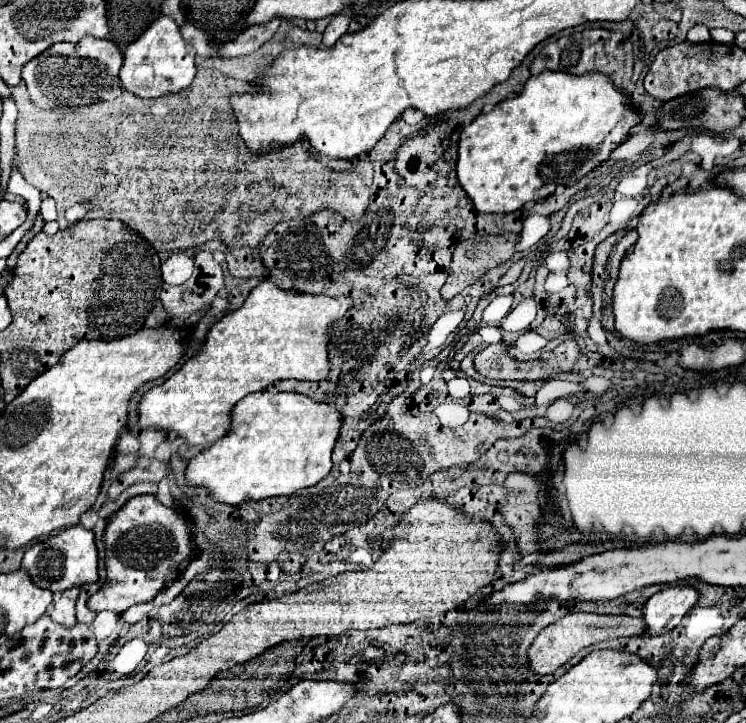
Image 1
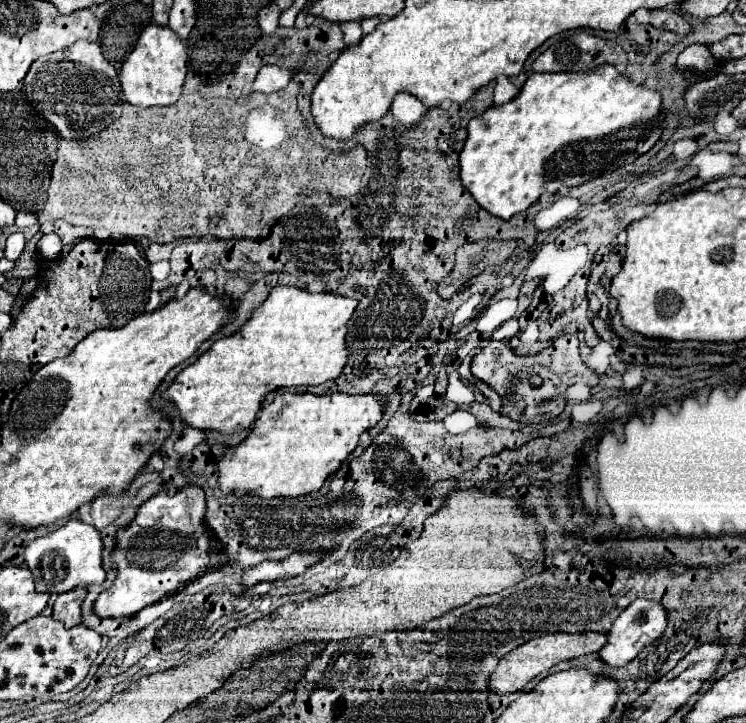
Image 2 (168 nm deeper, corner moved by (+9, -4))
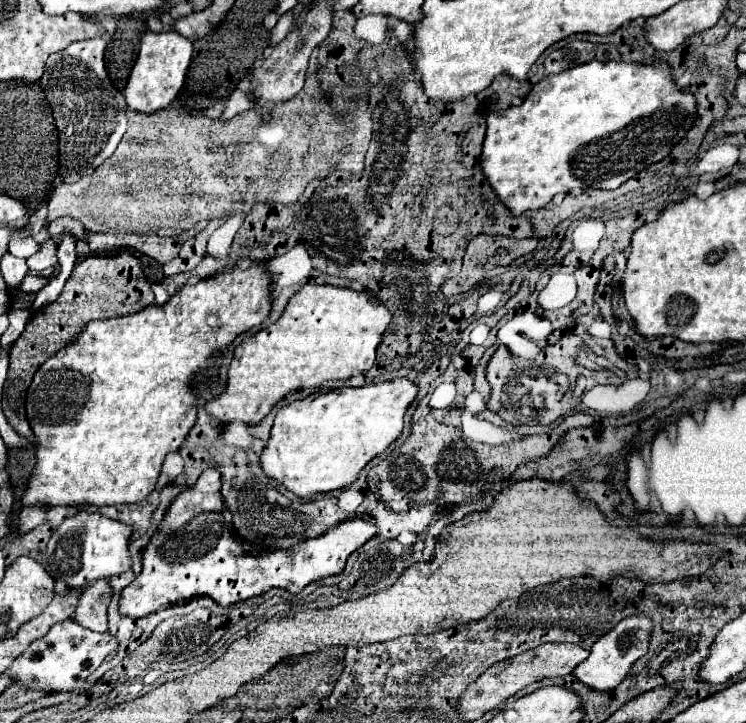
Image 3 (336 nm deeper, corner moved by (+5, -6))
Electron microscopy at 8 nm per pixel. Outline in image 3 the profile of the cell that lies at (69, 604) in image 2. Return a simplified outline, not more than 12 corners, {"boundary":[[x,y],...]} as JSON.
{"boundary":[[109,580],[83,588],[75,622],[107,632]]}

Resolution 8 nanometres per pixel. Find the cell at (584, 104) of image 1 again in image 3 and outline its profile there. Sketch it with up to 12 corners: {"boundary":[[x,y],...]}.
{"boundary":[[591,60],[489,114],[507,208],[619,188],[697,100],[669,62]]}

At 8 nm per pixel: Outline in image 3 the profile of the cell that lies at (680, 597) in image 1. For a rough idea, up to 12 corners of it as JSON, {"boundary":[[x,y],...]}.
{"boundary":[[623,618],[573,676],[611,692],[649,648],[651,620]]}

